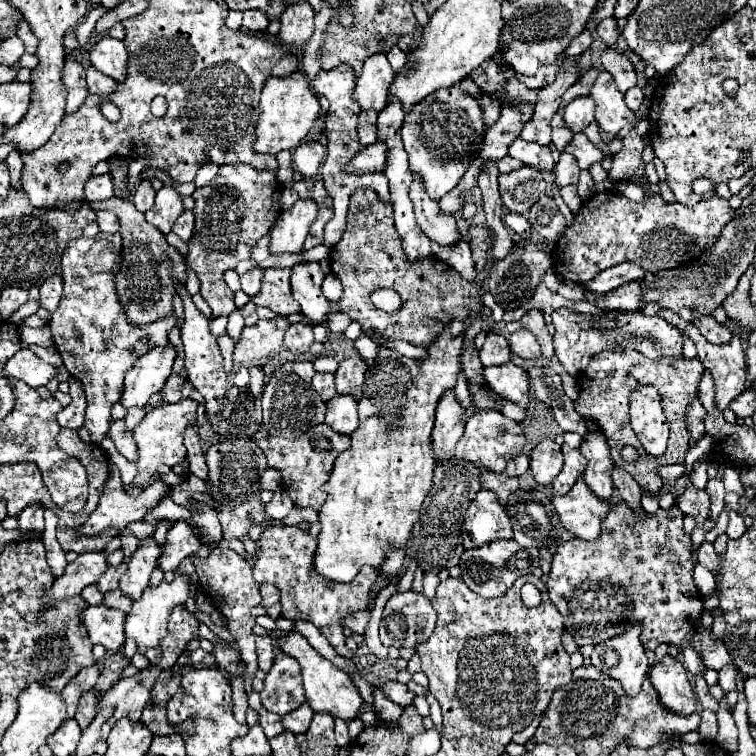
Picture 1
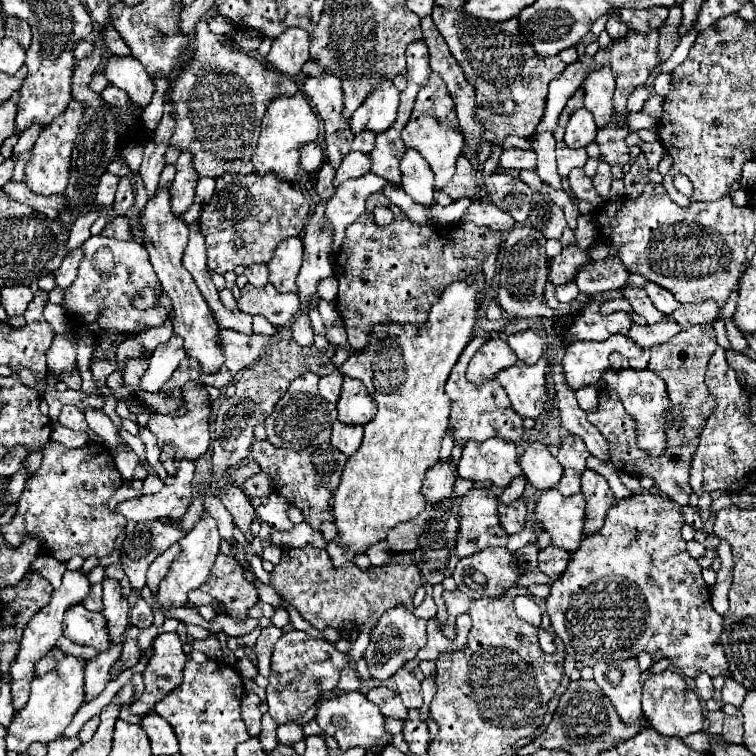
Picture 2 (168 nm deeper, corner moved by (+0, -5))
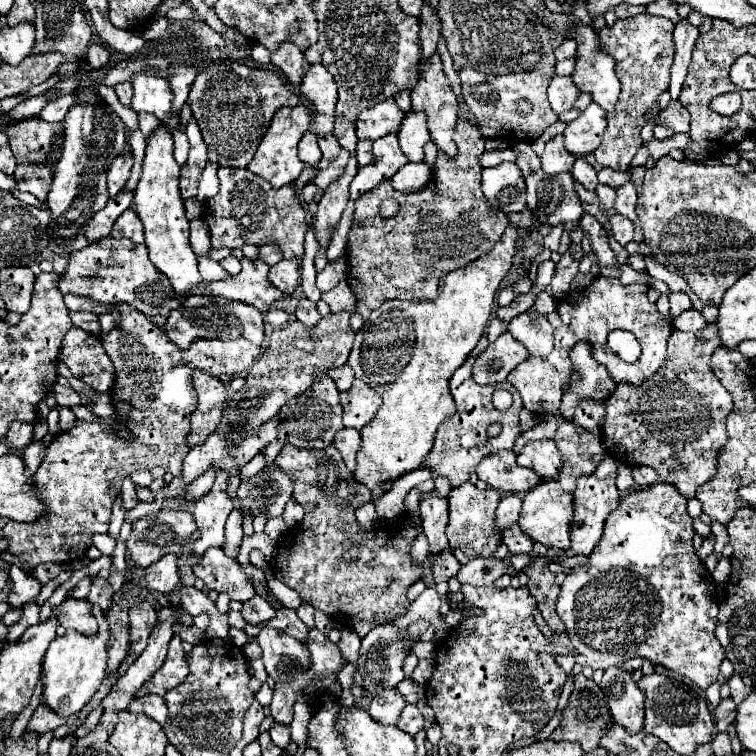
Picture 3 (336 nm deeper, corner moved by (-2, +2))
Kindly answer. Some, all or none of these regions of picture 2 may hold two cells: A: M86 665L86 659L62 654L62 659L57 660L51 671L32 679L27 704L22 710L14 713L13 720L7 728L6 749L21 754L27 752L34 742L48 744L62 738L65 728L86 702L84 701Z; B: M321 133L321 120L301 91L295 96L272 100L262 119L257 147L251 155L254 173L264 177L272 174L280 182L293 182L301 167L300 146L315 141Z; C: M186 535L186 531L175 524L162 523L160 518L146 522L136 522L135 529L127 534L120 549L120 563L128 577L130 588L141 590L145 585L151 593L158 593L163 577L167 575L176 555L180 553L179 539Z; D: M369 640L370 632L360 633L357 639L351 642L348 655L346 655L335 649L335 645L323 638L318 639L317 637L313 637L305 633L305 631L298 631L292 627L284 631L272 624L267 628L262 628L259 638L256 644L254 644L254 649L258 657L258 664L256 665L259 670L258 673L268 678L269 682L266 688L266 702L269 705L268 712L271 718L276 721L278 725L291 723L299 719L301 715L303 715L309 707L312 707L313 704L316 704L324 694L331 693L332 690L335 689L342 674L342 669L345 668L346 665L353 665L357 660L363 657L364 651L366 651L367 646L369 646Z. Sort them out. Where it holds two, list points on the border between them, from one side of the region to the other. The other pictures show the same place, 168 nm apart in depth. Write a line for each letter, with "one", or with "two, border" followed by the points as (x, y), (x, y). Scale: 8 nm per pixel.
A: one
B: one
C: two, border (177, 544), (169, 546), (148, 567), (145, 573), (146, 584)
D: two, border (284, 631), (274, 644), (270, 657), (268, 678)

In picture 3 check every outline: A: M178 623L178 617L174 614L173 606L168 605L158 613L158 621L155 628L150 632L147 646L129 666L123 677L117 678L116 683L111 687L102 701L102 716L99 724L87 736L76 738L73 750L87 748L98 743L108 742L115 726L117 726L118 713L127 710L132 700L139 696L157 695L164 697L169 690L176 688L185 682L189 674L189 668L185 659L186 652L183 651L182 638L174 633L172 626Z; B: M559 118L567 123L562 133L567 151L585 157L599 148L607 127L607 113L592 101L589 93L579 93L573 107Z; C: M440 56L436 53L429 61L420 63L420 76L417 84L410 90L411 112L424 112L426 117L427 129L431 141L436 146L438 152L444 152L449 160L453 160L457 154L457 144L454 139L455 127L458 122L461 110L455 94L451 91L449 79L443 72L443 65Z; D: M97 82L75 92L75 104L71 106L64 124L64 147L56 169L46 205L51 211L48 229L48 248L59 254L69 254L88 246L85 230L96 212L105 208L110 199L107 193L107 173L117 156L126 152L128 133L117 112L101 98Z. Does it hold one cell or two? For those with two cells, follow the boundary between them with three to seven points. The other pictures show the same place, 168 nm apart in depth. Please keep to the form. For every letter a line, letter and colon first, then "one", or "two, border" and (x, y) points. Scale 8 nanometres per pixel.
A: two, border (174, 633), (167, 644), (164, 660), (156, 672), (135, 693), (136, 696)
B: two, border (591, 100), (579, 113), (567, 123)
C: one
D: one

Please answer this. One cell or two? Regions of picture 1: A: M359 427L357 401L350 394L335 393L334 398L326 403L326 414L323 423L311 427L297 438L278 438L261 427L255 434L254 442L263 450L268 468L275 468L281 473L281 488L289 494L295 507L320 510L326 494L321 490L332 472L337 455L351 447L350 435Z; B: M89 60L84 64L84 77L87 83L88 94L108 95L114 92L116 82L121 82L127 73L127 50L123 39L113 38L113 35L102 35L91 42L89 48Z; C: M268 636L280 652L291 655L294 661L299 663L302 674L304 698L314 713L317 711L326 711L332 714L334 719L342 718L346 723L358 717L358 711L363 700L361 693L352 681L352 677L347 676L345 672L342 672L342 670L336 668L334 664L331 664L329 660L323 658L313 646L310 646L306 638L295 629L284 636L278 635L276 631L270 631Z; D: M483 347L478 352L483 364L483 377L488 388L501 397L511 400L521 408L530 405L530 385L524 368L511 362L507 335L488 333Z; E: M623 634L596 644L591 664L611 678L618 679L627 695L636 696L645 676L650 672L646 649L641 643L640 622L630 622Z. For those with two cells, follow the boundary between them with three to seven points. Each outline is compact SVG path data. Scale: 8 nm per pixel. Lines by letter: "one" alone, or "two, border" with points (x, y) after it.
A: two, border (323, 421), (336, 431), (349, 435)
B: two, border (87, 63), (94, 65), (116, 81)
C: one
D: two, border (510, 361), (496, 365), (483, 367)
E: one

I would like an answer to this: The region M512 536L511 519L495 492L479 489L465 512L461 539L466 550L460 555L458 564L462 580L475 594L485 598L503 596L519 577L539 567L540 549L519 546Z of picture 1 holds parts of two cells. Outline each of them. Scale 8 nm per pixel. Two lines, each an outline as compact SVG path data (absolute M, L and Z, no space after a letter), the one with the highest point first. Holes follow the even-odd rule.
M479 489L465 512L462 543L467 550L494 540L512 539L512 522L492 490Z
M500 539L480 548L464 550L458 566L461 568L461 578L470 590L485 598L498 598L506 594L519 577L530 574L539 567L539 560L540 549L534 546L519 546L519 543L512 539Z

